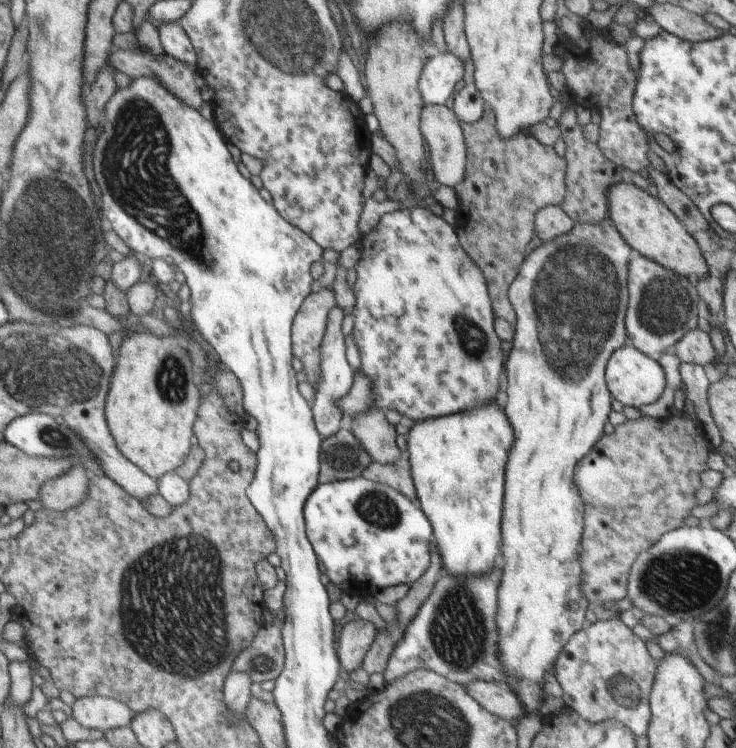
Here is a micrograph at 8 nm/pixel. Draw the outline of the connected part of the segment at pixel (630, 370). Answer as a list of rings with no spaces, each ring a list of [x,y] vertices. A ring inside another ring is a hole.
[[[631,344],[623,346],[610,357],[609,364],[605,368],[605,379],[615,400],[621,402],[622,406],[633,406],[633,408],[655,402],[665,388],[665,376],[657,361],[647,358],[642,351]]]

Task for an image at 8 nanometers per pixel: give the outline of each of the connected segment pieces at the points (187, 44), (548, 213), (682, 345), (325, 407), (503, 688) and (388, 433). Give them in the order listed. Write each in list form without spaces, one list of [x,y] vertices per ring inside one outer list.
[[[162,22],[156,26],[158,39],[163,52],[174,59],[186,62],[195,68],[196,61],[193,43],[187,38],[177,22]]]
[[[558,205],[544,206],[534,217],[534,232],[542,242],[569,232],[573,225],[574,222]]]
[[[698,327],[686,332],[673,346],[673,351],[680,361],[691,364],[712,364],[715,360],[715,350],[709,341],[708,333]]]
[[[337,305],[329,309],[326,316],[325,333],[322,336],[320,344],[322,348],[322,360],[320,361],[320,380],[316,385],[316,393],[313,401],[314,425],[318,429],[318,433],[324,439],[334,435],[339,430],[339,420],[341,420],[341,412],[338,409],[338,400],[345,397],[349,393],[350,386],[353,384],[354,369],[345,360],[345,348],[343,348],[343,334],[341,334],[341,318],[343,312]]]
[[[473,681],[470,685],[463,685],[463,688],[471,694],[479,706],[512,724],[526,714],[524,704],[505,683]]]
[[[373,406],[352,419],[350,432],[376,463],[393,465],[399,458],[394,426],[387,422],[384,413]]]

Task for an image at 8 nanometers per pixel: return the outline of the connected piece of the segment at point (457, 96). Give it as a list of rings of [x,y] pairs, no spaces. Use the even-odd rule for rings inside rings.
[[[471,60],[465,61],[465,85],[459,91],[455,91],[451,99],[452,109],[458,117],[458,122],[472,123],[481,118],[485,104],[475,88],[474,82],[471,82]]]

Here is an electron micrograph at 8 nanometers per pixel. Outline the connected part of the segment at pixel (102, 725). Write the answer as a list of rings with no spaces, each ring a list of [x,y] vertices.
[[[79,697],[71,704],[72,716],[87,728],[107,732],[121,726],[131,727],[136,714],[129,705],[109,697]]]

